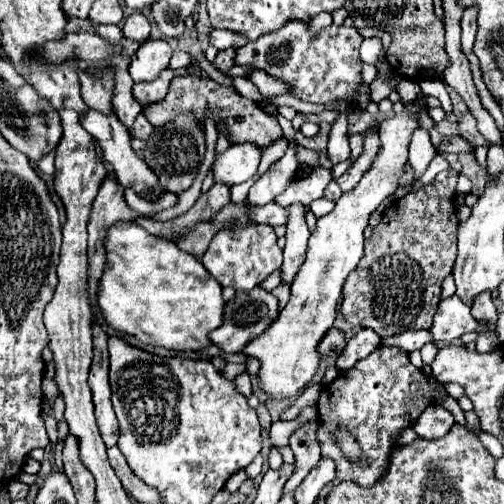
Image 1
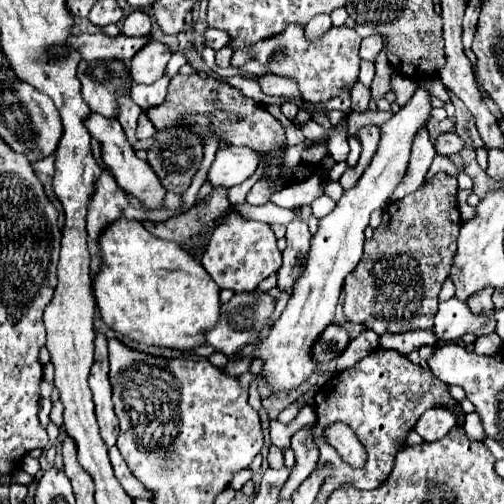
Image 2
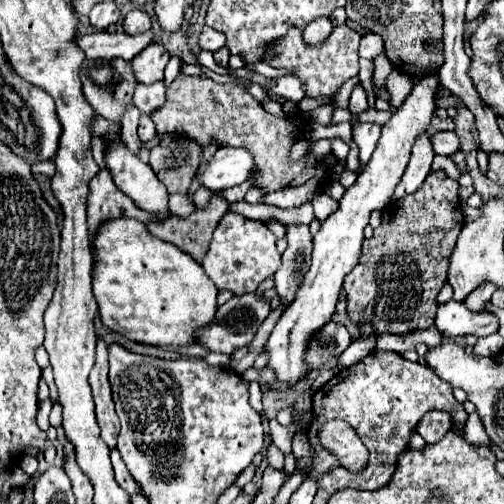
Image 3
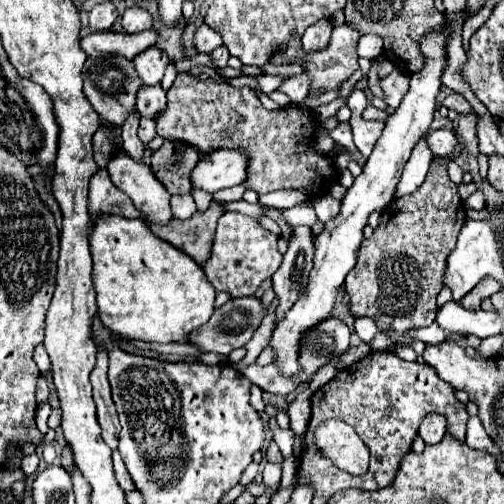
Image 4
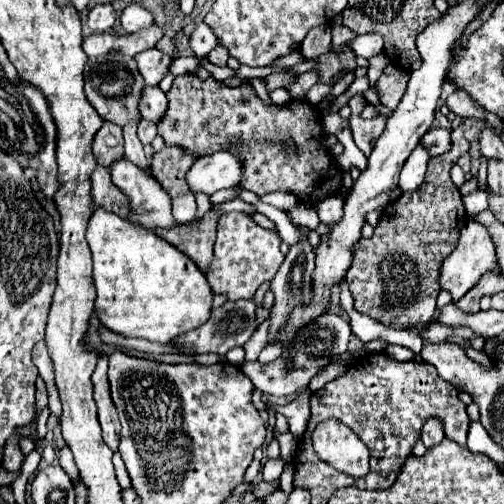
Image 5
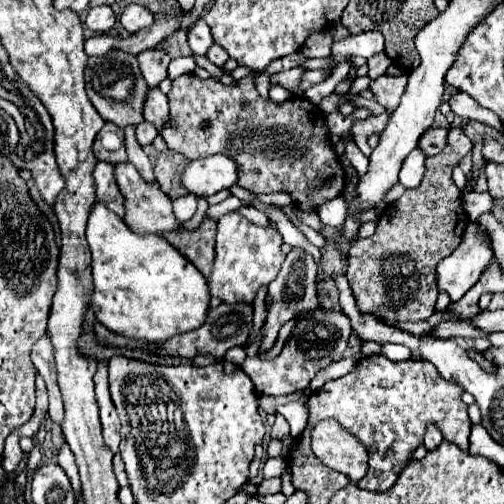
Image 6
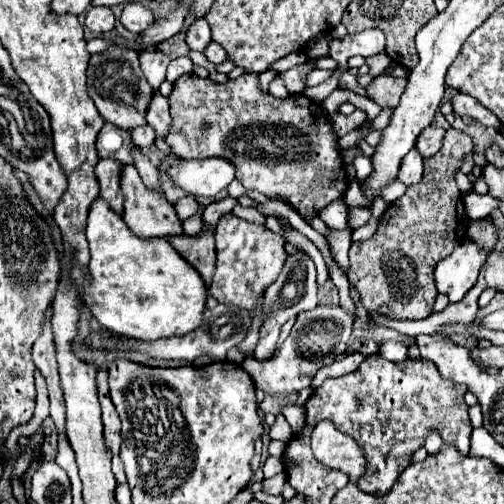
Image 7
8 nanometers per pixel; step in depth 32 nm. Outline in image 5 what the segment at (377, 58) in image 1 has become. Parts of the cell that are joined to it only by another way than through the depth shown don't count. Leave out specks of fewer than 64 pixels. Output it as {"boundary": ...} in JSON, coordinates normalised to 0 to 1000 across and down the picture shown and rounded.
{"boundary":[[[750,67],[706,71],[706,79],[698,83],[698,99],[706,103],[706,111],[718,111],[718,115],[738,115],[746,107],[758,107],[762,103],[758,71],[750,71]]]}

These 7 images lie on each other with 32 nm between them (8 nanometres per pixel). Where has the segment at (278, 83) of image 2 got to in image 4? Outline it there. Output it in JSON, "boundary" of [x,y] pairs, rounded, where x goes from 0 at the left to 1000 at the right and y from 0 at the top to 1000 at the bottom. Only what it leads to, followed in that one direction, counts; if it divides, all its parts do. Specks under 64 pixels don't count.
{"boundary":[[[575,151],[563,155],[560,167],[552,171],[552,183],[567,187],[579,206],[595,206],[611,190],[611,159],[603,151]]]}

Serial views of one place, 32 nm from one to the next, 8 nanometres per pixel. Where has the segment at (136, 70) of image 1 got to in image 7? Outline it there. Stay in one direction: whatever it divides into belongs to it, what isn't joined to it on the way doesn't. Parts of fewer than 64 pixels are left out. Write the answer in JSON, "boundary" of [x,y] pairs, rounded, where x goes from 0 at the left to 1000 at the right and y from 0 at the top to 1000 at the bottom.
{"boundary":[[[286,99],[278,111],[278,135],[294,159],[294,167],[310,179],[329,159],[329,135],[337,115],[317,99]]]}

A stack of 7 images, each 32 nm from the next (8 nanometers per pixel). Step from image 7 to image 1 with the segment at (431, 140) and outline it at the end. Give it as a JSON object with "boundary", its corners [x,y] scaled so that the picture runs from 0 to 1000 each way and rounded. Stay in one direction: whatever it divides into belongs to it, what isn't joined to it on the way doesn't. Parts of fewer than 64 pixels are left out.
{"boundary":[[[885,270],[885,274],[877,278],[877,286],[873,286],[873,302],[877,302],[877,306],[885,306],[885,302],[901,302],[901,306],[925,302],[925,306],[933,306],[933,302],[940,302],[940,294],[937,294],[933,282],[921,278],[917,270]]]}

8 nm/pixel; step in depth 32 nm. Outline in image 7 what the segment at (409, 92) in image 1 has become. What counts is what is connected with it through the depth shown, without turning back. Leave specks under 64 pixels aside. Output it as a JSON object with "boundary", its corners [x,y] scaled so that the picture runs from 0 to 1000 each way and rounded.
{"boundary":[[[758,147],[734,163],[726,183],[758,214],[786,214],[802,183],[802,167],[806,167],[806,155],[782,155],[782,151]]]}

